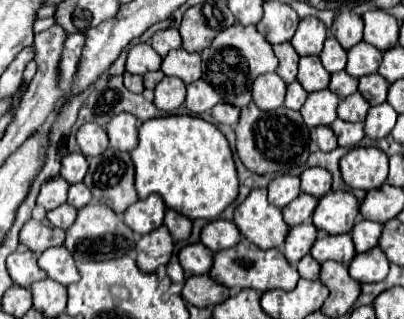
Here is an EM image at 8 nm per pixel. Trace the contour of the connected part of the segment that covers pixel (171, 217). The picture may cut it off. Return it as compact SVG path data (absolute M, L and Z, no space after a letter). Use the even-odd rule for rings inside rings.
M166 210L164 226L170 230L174 240L188 240L188 236L192 232L192 220L184 218L182 214L176 214L174 210Z

